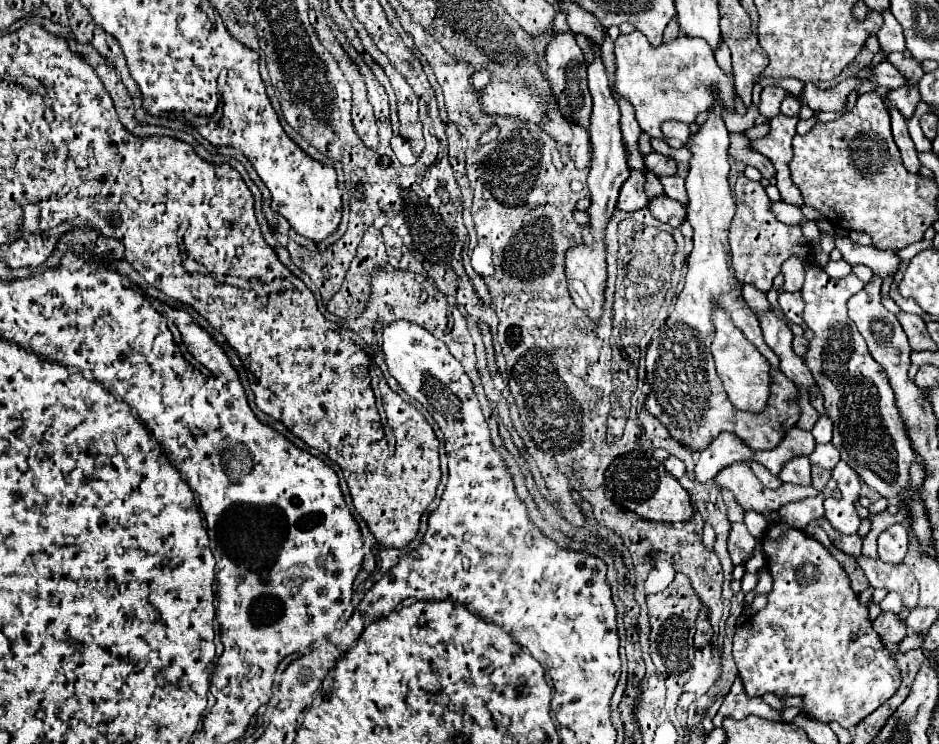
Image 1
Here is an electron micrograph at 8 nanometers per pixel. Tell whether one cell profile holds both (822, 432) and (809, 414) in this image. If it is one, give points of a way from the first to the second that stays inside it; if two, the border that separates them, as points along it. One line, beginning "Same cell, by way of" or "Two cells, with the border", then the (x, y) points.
Two cells, with the border (812, 432), (812, 429), (816, 426), (816, 423), (818, 422), (818, 419), (821, 415)

